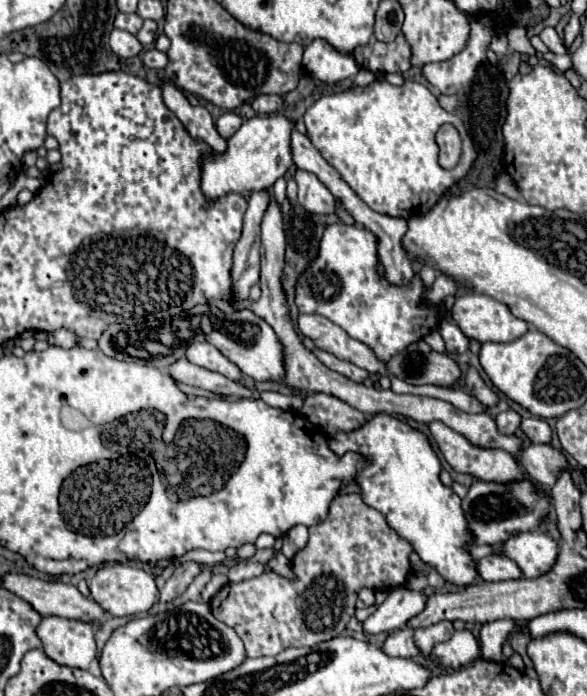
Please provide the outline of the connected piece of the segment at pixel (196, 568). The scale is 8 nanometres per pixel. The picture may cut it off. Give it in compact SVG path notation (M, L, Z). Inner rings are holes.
M184 562L184 564L172 574L172 578L166 580L166 586L160 590L160 600L162 600L162 602L168 602L168 600L174 600L176 596L180 596L180 594L188 588L188 584L190 584L200 572L202 572L200 564L196 564L196 562Z

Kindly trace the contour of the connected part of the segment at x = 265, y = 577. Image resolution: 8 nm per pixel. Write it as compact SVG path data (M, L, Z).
M338 494L330 504L326 520L310 526L308 530L310 540L306 548L300 550L292 560L292 568L298 574L296 582L290 582L274 574L272 570L264 570L264 574L252 580L242 580L238 584L228 582L210 600L212 614L220 622L236 630L236 634L244 642L248 658L276 656L286 648L304 648L332 640L342 634L342 630L354 616L356 594L360 588L394 588L406 584L406 578L410 574L408 556L412 554L412 544L408 544L408 540L400 540L400 536L392 532L384 516L362 502L360 494Z

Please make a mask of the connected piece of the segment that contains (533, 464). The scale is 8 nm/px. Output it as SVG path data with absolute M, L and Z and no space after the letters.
M530 444L520 450L520 466L540 484L554 486L558 474L568 468L566 458L554 450L550 444Z

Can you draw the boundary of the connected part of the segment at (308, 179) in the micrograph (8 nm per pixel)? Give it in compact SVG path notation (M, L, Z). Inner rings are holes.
M296 172L298 204L312 214L336 214L336 198L330 190L310 172Z

